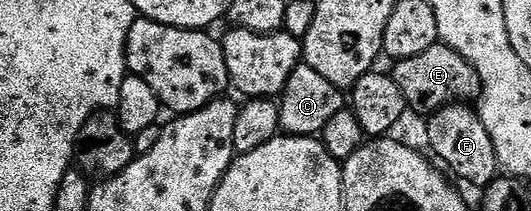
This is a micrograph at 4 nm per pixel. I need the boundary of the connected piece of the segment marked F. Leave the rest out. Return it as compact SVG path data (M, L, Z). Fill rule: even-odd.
M456 103L430 114L427 121L427 141L431 149L467 185L489 186L500 172L499 160L493 151L493 139L485 131L478 112L470 104Z

